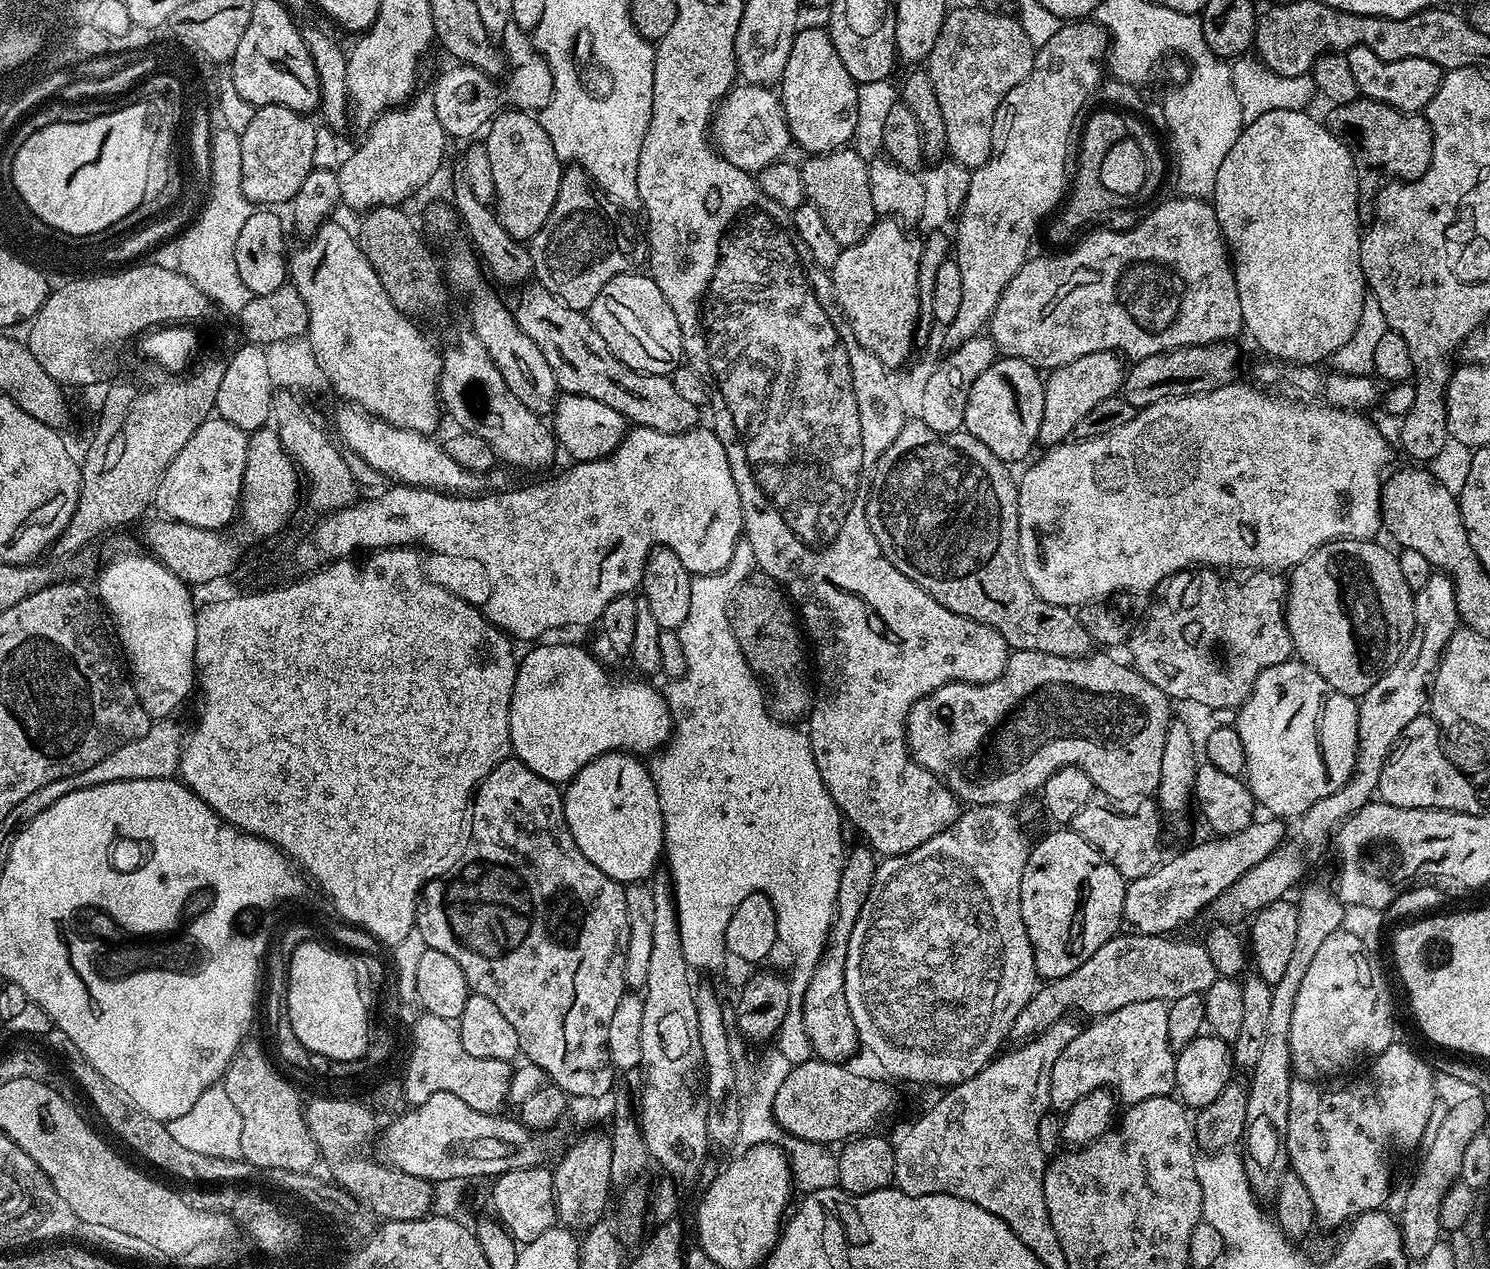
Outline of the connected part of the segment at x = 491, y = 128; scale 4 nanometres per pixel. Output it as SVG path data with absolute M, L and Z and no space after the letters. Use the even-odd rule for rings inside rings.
M500 110L492 116L486 128L488 137L483 143L490 158L490 171L494 174L494 190L496 191L494 211L496 216L515 240L528 242L531 241L534 234L538 234L538 230L542 230L546 218L550 218L550 210L554 210L554 198L558 198L562 161L558 158L546 130L533 113L519 110L507 111Z

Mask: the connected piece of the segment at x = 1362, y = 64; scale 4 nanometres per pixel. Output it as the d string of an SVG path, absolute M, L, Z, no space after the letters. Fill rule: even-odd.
M1354 46L1346 53L1354 82L1358 82L1360 96L1369 100L1381 100L1400 112L1419 113L1438 94L1438 86L1444 78L1445 69L1439 68L1426 58L1383 60L1366 46Z

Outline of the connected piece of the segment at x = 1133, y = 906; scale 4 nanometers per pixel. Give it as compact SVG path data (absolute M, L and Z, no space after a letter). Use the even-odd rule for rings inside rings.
M1264 818L1261 822L1253 822L1250 826L1246 826L1246 830L1238 830L1234 835L1227 838L1211 838L1205 844L1196 844L1193 848L1188 848L1185 852L1177 854L1173 860L1165 859L1157 864L1154 871L1146 874L1137 880L1127 881L1128 889L1126 890L1126 898L1124 899L1124 919L1123 923L1128 924L1133 933L1141 936L1163 936L1172 934L1175 928L1180 928L1183 924L1188 924L1204 907L1215 905L1220 895L1230 886L1234 886L1234 882L1238 882L1238 878L1242 878L1242 874L1246 874L1246 870L1254 870L1254 866L1258 866L1258 862L1262 862L1262 858L1270 858L1270 854L1274 854L1274 850L1279 848L1286 839L1284 833L1285 821L1280 818Z

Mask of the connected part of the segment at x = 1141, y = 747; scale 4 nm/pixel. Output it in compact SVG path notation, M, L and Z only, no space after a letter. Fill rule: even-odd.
M1013 651L1006 662L1006 670L994 682L985 684L944 684L938 690L926 694L914 706L908 715L908 750L912 753L912 759L926 770L930 770L948 785L955 794L957 800L968 806L1013 806L1019 800L1030 795L1031 792L1039 793L1043 789L1046 778L1054 774L1059 768L1075 766L1081 768L1090 778L1093 789L1096 792L1105 792L1107 796L1113 796L1115 800L1134 800L1148 798L1155 793L1158 786L1158 778L1162 774L1162 746L1166 746L1166 734L1168 726L1174 719L1173 705L1169 696L1154 682L1142 678L1142 674L1127 663L1119 664L1108 656L1055 656L1054 654L1042 654L1041 652L1017 652Z

